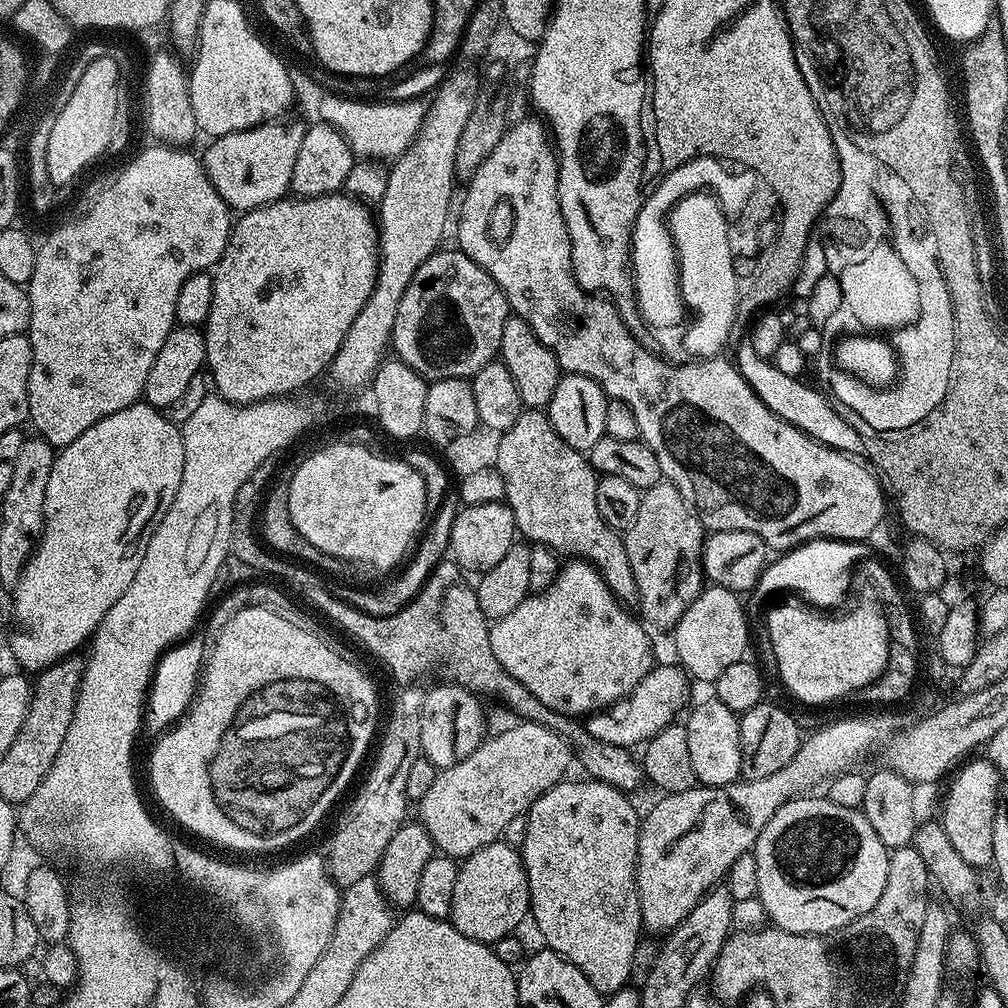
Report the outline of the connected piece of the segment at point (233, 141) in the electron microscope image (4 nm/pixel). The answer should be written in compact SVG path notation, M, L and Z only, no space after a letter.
M277 118L241 132L215 137L202 152L204 172L214 190L227 202L229 209L243 214L253 208L262 208L275 200L285 199L291 189L291 175L297 161L298 150L306 131L300 120Z

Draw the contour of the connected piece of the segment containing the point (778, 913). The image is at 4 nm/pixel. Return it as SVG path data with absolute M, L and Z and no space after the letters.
M816 794L801 796L795 800L787 800L781 808L776 811L774 818L766 822L762 834L758 834L754 855L758 862L758 890L757 897L764 908L764 915L775 927L802 934L803 936L827 936L830 932L836 932L839 928L845 928L851 920L857 920L862 914L874 910L878 898L882 898L882 890L886 890L886 874L888 873L888 858L890 849L874 834L874 826L870 826L868 819L864 817L863 811L846 806L838 806L830 799L821 798Z

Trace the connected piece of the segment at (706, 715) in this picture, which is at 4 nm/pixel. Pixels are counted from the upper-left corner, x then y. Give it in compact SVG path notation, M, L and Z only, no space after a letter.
M715 698L702 701L692 713L690 712L687 713L689 716L684 729L697 781L705 788L737 783L742 776L740 716L732 712L730 706L722 706L722 702Z

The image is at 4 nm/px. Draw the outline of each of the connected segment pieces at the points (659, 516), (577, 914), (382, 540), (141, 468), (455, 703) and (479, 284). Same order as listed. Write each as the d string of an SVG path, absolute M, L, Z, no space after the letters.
M661 482L643 489L638 519L623 537L626 558L630 558L634 582L638 582L639 615L656 628L675 629L682 614L706 584L702 563L706 529L699 516L674 485Z
M565 778L556 784L542 798L534 802L526 813L526 838L522 845L522 859L524 861L524 873L528 879L528 902L530 905L531 919L536 919L536 928L540 931L543 943L552 951L565 956L586 978L590 978L590 986L598 990L601 996L607 998L613 996L619 988L625 987L632 976L632 967L636 964L636 947L640 944L640 932L642 933L642 921L640 919L640 895L636 885L636 863L638 862L638 838L640 837L641 813L636 813L636 808L631 804L629 793L619 792L614 786L610 786L601 780L583 778L584 780L572 780Z
M332 442L325 448L310 453L297 466L292 480L287 481L290 518L298 534L302 534L302 538L306 538L310 546L322 550L327 556L333 556L335 560L341 562L357 560L358 563L369 564L372 568L392 568L409 555L425 523L426 490L419 473L403 459L391 460L390 457L379 456L374 451L371 447L363 448Z
M147 402L131 404L129 408L118 410L118 414L110 414L102 418L90 430L78 434L74 442L70 442L56 453L56 461L50 470L50 482L46 482L46 502L44 503L44 533L40 536L35 552L24 567L19 582L11 593L12 616L16 621L12 624L12 656L24 669L32 674L39 674L52 664L65 660L68 656L79 653L91 641L98 630L102 618L126 594L126 586L134 582L134 574L138 574L138 566L142 566L142 558L146 554L146 546L158 526L158 522L170 510L170 502L174 502L174 494L178 494L178 486L182 486L182 466L184 465L184 434L177 425L168 419L161 409L152 407Z
M440 682L437 688L428 688L420 707L422 738L420 751L437 770L449 768L462 758L470 758L474 750L486 739L484 732L484 708L480 705L481 697L461 684Z
M438 250L433 256L426 258L426 262L422 262L422 266L418 266L414 278L410 278L410 286L406 286L406 294L402 294L402 302L398 302L398 318L394 318L394 330L392 331L390 341L391 351L395 353L400 361L406 366L410 366L419 376L424 377L429 382L433 380L445 380L446 378L458 378L459 380L471 378L475 376L478 370L482 370L482 366L493 363L500 351L502 330L505 329L510 315L506 294L502 294L498 282L494 282L494 278L490 278L490 274L485 268L475 264L464 252L459 250L453 250L453 252L444 251Z

